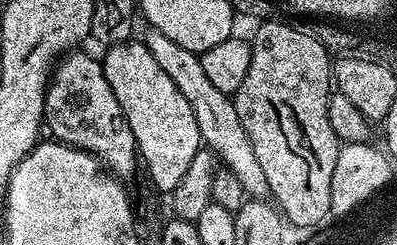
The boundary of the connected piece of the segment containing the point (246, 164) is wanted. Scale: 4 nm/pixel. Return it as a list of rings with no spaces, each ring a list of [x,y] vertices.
[[[150,28],[147,31],[144,41],[148,52],[152,52],[156,64],[160,64],[161,70],[172,80],[172,84],[180,88],[184,100],[188,100],[188,105],[192,108],[192,116],[196,116],[196,128],[200,128],[203,143],[214,151],[217,161],[223,167],[230,169],[240,180],[246,196],[253,196],[258,200],[265,199],[270,193],[268,180],[264,180],[264,172],[256,160],[256,152],[252,152],[248,132],[244,132],[240,124],[240,116],[236,112],[233,97],[220,92],[220,88],[215,88],[210,83],[199,55],[188,52],[188,48],[180,48],[176,40],[168,40],[168,36],[164,36],[159,30]]]

